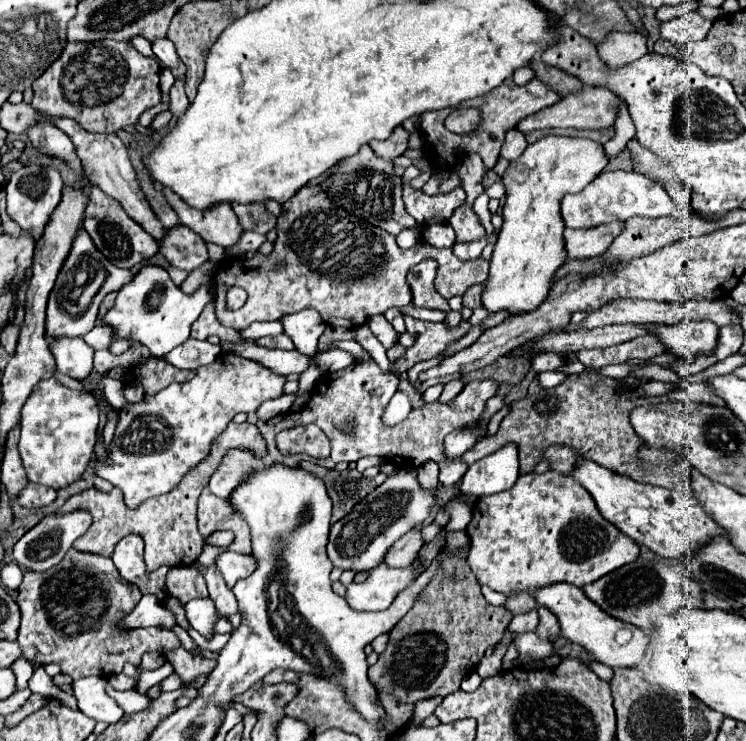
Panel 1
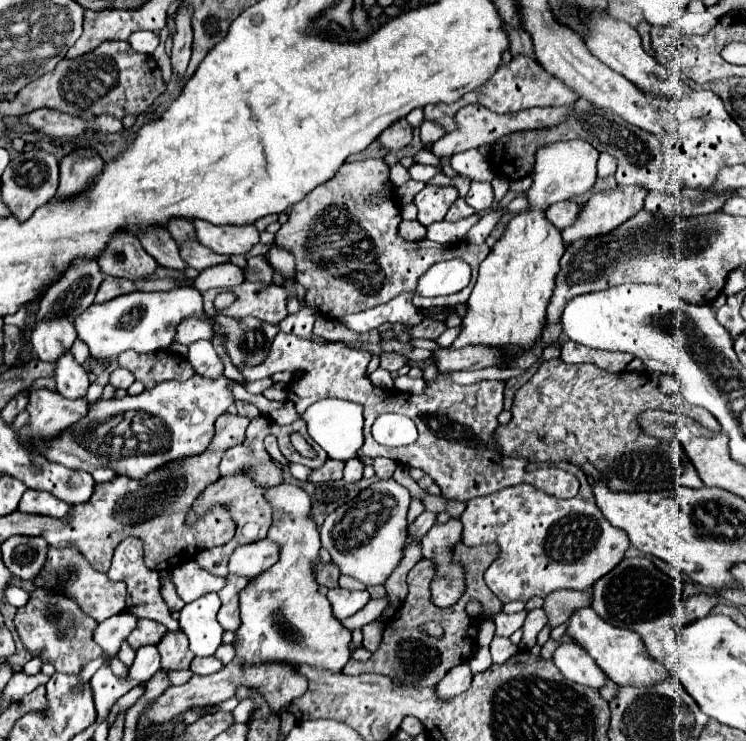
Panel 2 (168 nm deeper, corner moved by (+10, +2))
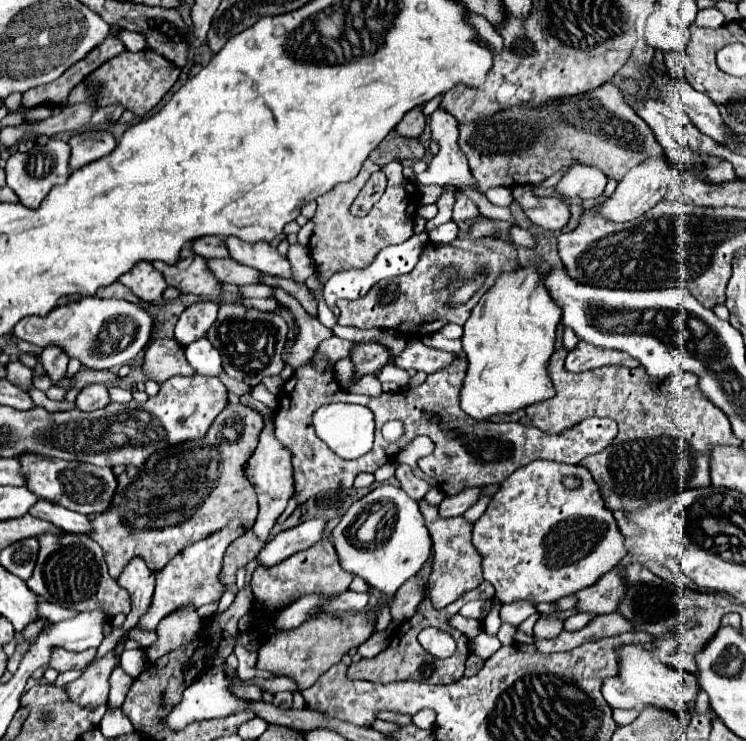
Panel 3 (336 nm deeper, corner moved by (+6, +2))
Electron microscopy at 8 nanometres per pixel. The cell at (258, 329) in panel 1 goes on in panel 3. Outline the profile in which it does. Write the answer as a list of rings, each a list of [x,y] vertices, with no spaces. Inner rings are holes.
[[[94,296],[94,298],[80,298],[78,302],[74,300],[74,302],[64,304],[64,306],[58,306],[46,318],[26,316],[26,318],[22,318],[14,326],[12,334],[16,338],[20,338],[20,340],[38,344],[42,348],[46,348],[46,346],[58,346],[70,358],[80,360],[80,364],[86,366],[86,368],[92,368],[92,370],[112,370],[112,368],[120,368],[120,366],[128,364],[146,346],[146,342],[150,340],[150,334],[152,334],[152,318],[150,318],[150,314],[146,310],[142,310],[140,306],[130,304],[126,300],[102,300],[102,298]],[[120,316],[132,318],[136,322],[136,334],[134,334],[132,342],[126,348],[122,348],[122,350],[118,350],[116,354],[110,354],[110,356],[94,354],[92,348],[96,346],[96,336],[104,328],[104,322],[110,320],[110,318],[120,318]]]

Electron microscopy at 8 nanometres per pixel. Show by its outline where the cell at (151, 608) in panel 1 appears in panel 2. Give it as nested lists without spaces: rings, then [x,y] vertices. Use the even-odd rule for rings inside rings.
[[[130,612],[116,614],[116,618],[106,618],[104,622],[98,624],[98,628],[94,630],[94,640],[102,646],[102,650],[110,658],[114,658],[118,654],[122,642],[136,628],[136,624],[138,624],[138,618],[134,618],[134,614],[130,614]]]

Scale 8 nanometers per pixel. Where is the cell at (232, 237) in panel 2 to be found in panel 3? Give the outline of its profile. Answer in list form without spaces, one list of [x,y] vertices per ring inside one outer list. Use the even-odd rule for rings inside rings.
[[[226,238],[226,246],[232,254],[232,258],[244,266],[252,266],[264,274],[276,276],[276,278],[292,278],[292,266],[286,256],[282,256],[276,248],[272,248],[266,242],[242,242],[240,238]]]

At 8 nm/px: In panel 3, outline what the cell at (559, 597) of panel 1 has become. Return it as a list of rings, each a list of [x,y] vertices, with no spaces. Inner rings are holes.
[[[622,646],[618,648],[620,654],[620,680],[624,686],[644,704],[644,706],[658,706],[662,710],[670,710],[676,714],[692,714],[698,696],[698,682],[694,674],[678,672],[654,658],[652,650],[642,646]]]

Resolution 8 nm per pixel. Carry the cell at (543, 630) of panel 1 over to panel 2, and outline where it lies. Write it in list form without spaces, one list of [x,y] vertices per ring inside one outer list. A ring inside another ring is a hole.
[[[558,590],[554,594],[548,594],[544,598],[544,610],[546,610],[546,616],[548,616],[548,626],[550,628],[556,628],[560,624],[564,624],[574,606],[576,610],[578,608],[584,608],[590,604],[590,592],[574,592],[574,590]]]

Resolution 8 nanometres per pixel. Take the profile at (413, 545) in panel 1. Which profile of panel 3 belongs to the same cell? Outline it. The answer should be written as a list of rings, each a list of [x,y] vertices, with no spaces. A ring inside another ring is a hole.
[[[468,488],[468,490],[462,490],[462,494],[456,494],[456,496],[446,496],[442,502],[440,502],[440,514],[444,518],[450,518],[450,516],[462,516],[470,506],[474,506],[478,502],[482,494],[482,488]]]

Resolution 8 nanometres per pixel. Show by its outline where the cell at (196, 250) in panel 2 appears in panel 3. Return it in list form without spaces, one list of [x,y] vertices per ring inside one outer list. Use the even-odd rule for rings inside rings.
[[[232,258],[208,260],[208,266],[220,282],[228,282],[228,284],[236,284],[236,286],[246,286],[246,284],[258,284],[260,282],[260,272],[258,270],[242,266],[242,264],[234,262]]]

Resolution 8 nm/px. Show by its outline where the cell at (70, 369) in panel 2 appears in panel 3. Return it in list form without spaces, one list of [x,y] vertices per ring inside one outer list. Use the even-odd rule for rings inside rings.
[[[94,384],[82,388],[82,392],[76,398],[76,406],[84,412],[94,412],[100,408],[106,408],[110,404],[110,394],[104,384]]]

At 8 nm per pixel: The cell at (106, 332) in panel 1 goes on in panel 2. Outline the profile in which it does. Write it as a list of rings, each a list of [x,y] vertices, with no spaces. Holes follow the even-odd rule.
[[[76,340],[74,346],[72,346],[72,352],[74,352],[74,358],[84,364],[88,358],[90,358],[90,350],[88,350],[88,344],[82,342],[82,340]]]

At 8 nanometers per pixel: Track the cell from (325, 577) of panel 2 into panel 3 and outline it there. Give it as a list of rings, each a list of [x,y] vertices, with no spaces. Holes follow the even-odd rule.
[[[330,540],[318,542],[312,548],[298,552],[298,554],[282,560],[276,566],[260,564],[252,574],[252,590],[254,590],[254,596],[256,596],[256,602],[260,608],[256,610],[254,626],[250,630],[254,632],[254,636],[258,640],[266,640],[268,636],[278,632],[278,628],[274,626],[274,614],[278,614],[278,610],[290,606],[290,602],[296,602],[298,598],[302,598],[306,594],[326,594],[326,596],[342,594],[348,590],[352,580],[354,580],[354,574],[342,570],[334,544]]]

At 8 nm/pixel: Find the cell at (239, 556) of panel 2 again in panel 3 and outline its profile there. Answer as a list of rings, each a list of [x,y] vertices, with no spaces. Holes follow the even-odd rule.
[[[322,518],[306,520],[290,530],[276,534],[274,540],[270,540],[256,558],[264,566],[274,566],[274,564],[286,560],[288,556],[320,542],[324,536],[324,530],[326,530],[326,520],[322,520]]]

